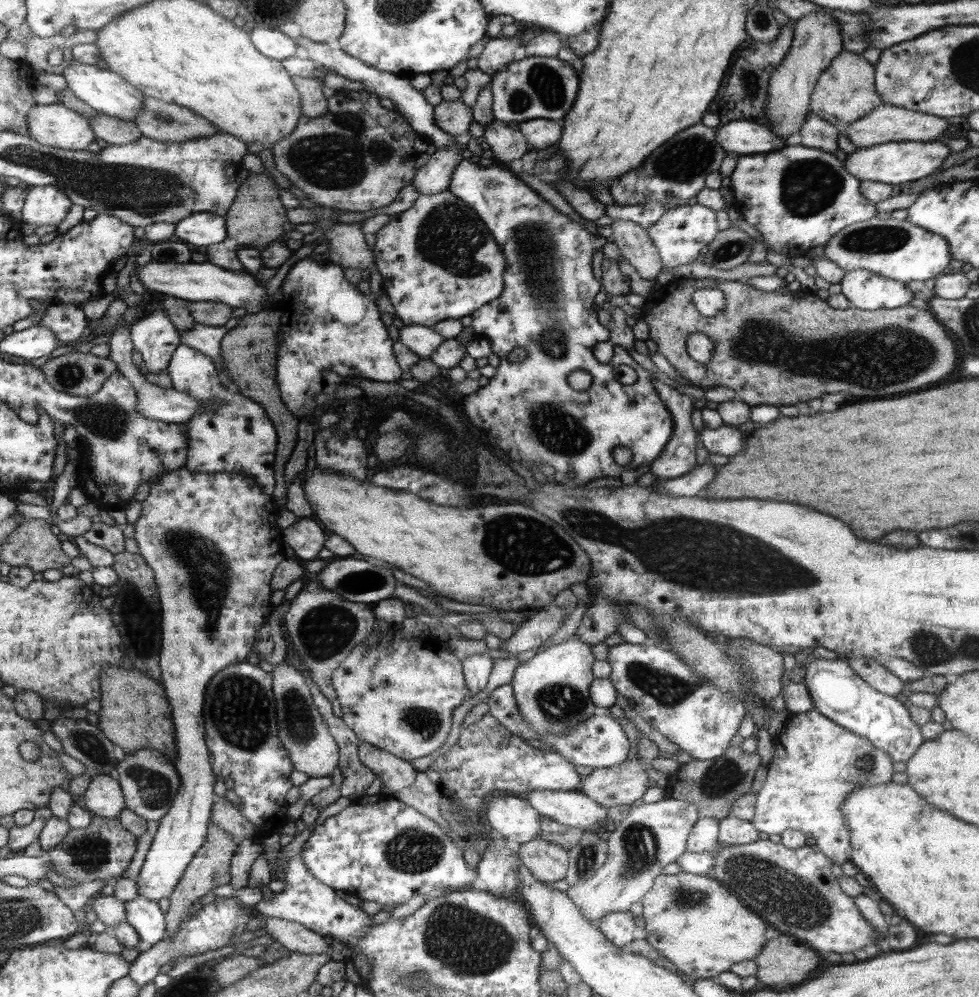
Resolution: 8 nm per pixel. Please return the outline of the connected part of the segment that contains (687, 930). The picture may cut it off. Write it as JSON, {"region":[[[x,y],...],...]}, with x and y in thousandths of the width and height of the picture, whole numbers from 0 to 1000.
{"region":[[[695,874],[691,878],[684,878],[677,876],[672,881],[669,882],[668,889],[658,898],[658,901],[655,903],[657,907],[657,916],[658,919],[658,931],[659,938],[658,942],[669,952],[674,954],[676,959],[682,960],[692,970],[696,976],[707,979],[707,981],[719,981],[719,982],[730,982],[736,975],[742,975],[746,973],[747,969],[750,967],[754,967],[754,965],[758,965],[758,963],[770,963],[776,955],[778,955],[778,951],[780,951],[780,947],[782,947],[782,939],[780,939],[780,935],[782,935],[782,931],[784,931],[784,927],[778,923],[778,921],[774,921],[774,917],[772,915],[766,915],[764,913],[764,909],[756,907],[758,905],[755,900],[750,899],[751,896],[746,895],[744,891],[742,891],[739,885],[731,883],[727,879],[719,879],[718,877],[711,876],[702,876],[699,874]]]}

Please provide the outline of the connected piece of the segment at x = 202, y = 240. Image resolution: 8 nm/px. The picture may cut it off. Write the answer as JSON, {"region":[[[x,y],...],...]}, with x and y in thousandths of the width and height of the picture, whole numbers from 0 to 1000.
{"region":[[[212,213],[192,217],[192,220],[179,227],[178,241],[190,244],[197,250],[223,246],[233,238],[231,219]]]}

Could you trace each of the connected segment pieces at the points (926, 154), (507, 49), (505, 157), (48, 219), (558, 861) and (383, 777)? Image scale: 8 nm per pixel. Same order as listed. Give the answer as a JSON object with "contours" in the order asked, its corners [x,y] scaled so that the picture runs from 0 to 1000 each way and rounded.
{"contours":[[[[960,141],[908,142],[887,148],[875,147],[874,151],[865,156],[862,163],[864,171],[879,183],[889,182],[919,186],[935,183],[954,174],[969,154],[971,153],[968,146]]],[[[508,36],[502,38],[494,45],[493,51],[488,56],[488,70],[494,74],[506,75],[513,72],[518,64],[523,62],[525,50],[534,42],[526,37]]],[[[509,119],[494,126],[493,137],[497,153],[510,164],[512,162],[521,164],[524,160],[533,158],[541,148],[538,137],[531,129],[525,130],[519,123]]],[[[40,187],[27,195],[22,223],[35,227],[58,227],[67,219],[74,203],[58,187]]],[[[545,842],[529,851],[530,864],[552,884],[577,883],[582,870],[582,855],[575,848],[556,842]]],[[[366,741],[366,750],[370,768],[378,771],[390,783],[389,794],[402,798],[407,792],[423,786],[426,772],[420,763],[383,750],[370,741]]]]}

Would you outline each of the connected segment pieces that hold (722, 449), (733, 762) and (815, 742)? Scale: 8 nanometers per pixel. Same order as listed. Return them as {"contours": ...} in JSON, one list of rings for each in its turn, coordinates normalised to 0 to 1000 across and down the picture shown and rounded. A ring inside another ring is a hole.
{"contours":[[[[742,425],[733,429],[718,428],[713,434],[713,440],[725,455],[737,455],[743,458],[755,455],[762,441],[754,428]]],[[[757,748],[745,749],[734,761],[707,761],[681,781],[679,794],[684,801],[705,803],[713,808],[714,818],[739,821],[747,817],[753,801],[769,793],[771,774],[778,768],[778,760],[772,755],[760,754]]],[[[832,711],[826,714],[808,716],[802,724],[802,732],[791,738],[791,758],[783,767],[783,781],[772,795],[773,812],[767,825],[782,837],[796,837],[804,832],[822,835],[832,841],[834,849],[851,863],[851,867],[862,867],[866,863],[869,837],[866,832],[862,815],[858,814],[864,798],[869,792],[880,787],[905,786],[911,783],[913,763],[900,750],[891,748],[887,742],[853,726],[845,718]]]]}

